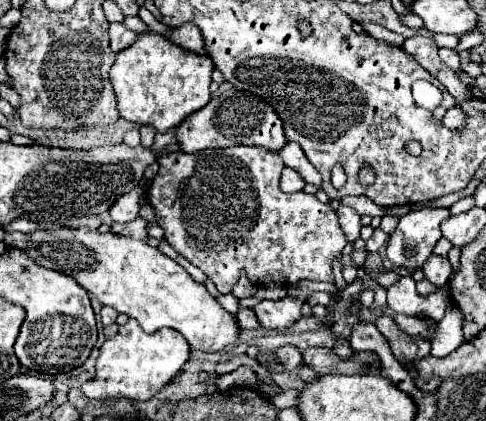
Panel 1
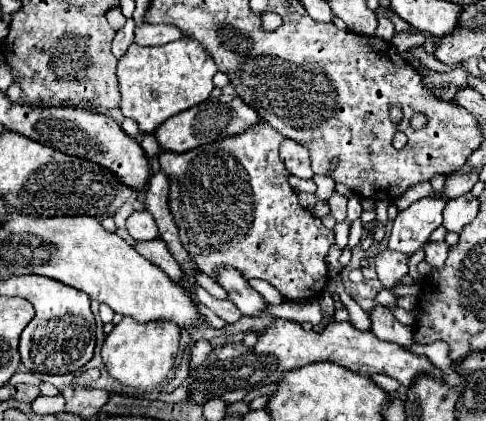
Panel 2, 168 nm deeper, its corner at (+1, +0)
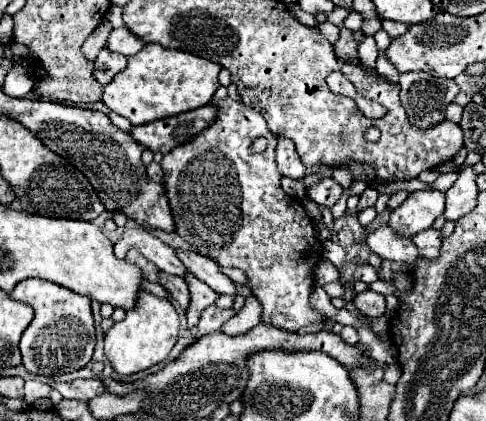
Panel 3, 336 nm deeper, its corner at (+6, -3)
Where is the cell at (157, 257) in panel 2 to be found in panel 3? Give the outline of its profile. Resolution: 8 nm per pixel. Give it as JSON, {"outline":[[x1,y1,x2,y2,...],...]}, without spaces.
{"outline":[[160,272,160,284,174,296,174,300,180,304,182,310,188,310,190,292,188,292,188,284,182,278,176,278,176,276]]}

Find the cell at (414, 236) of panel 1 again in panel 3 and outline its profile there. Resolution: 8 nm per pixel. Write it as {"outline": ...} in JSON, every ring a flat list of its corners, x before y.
{"outline":[[418,190,390,212,390,226,400,234,412,238,414,234,432,226,432,222,444,212,444,192,440,190]]}

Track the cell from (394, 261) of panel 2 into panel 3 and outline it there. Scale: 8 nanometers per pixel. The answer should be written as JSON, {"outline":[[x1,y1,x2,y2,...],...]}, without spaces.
{"outline":[[382,224,376,230,368,232,366,242,368,242,370,250,376,252,382,260,412,264,418,258,418,250,416,250,416,244,412,242,412,238,402,238,400,234,396,234,390,228,390,224]]}

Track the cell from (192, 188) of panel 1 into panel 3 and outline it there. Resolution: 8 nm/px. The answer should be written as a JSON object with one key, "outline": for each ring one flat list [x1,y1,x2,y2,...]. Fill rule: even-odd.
{"outline":[[230,96,216,102,218,114,198,136,190,142,176,146,162,158,164,188,176,218,176,234,190,242,196,252,212,258,220,266,240,268,248,276,248,286,262,304,262,322,278,330,298,332,308,324,326,322,326,316,314,310,308,302,314,286,314,268,320,260,322,244,316,238,314,222,306,214,300,200,288,196,280,186,280,170,276,168,274,148,276,136,268,130,260,112,252,106,232,100],[256,138,268,138,262,154,250,152]]}

